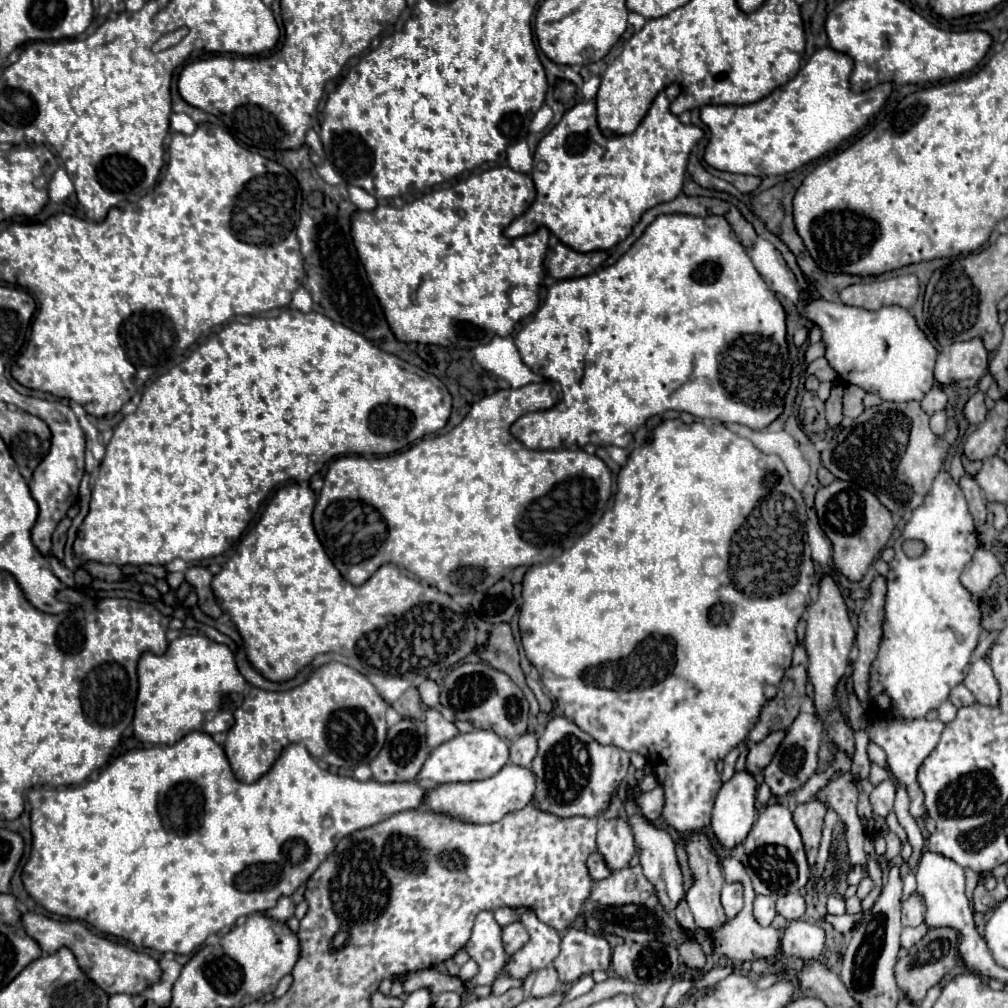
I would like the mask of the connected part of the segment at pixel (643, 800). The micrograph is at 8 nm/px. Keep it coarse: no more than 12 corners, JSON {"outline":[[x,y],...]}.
{"outline":[[658,786],[638,798],[640,812],[656,822],[664,808]]}

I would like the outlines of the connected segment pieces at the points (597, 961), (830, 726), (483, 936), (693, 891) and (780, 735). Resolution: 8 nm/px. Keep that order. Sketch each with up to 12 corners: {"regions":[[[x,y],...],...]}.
{"regions":[[[570,928],[554,966],[570,984],[608,970],[604,936]],[[830,574],[808,606],[804,648],[816,714],[836,748],[854,732],[834,706],[854,628]],[[492,912],[476,916],[466,944],[480,972],[468,986],[494,984],[508,956]],[[704,832],[684,834],[686,892],[700,928],[724,920],[722,866]],[[786,730],[772,732],[750,746],[746,770],[760,778]]]}

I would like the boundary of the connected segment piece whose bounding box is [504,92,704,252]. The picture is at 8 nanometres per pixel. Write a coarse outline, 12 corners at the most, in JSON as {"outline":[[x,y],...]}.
{"outline":[[664,92],[626,136],[594,100],[540,140],[536,200],[546,226],[576,252],[616,246],[680,194],[702,134]]}

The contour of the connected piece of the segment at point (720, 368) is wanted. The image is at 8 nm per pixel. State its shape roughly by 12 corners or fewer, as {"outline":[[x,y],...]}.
{"outline":[[658,216],[514,338],[510,432],[628,448],[784,410],[786,312],[724,216]]}

